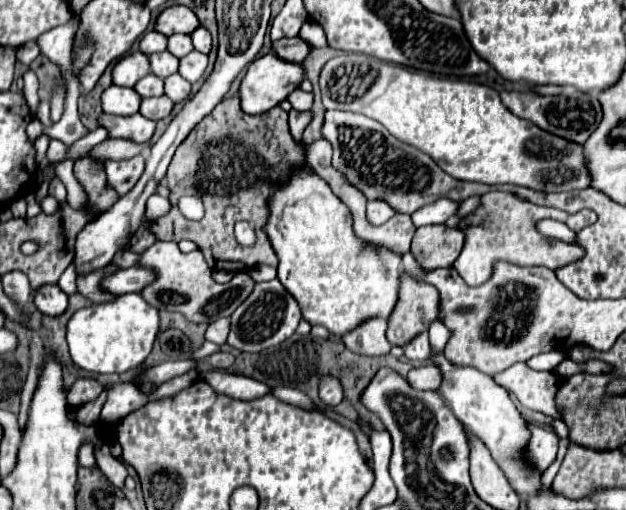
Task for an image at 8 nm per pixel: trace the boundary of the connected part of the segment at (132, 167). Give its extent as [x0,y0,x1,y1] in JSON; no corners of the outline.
[105,156,145,196]

